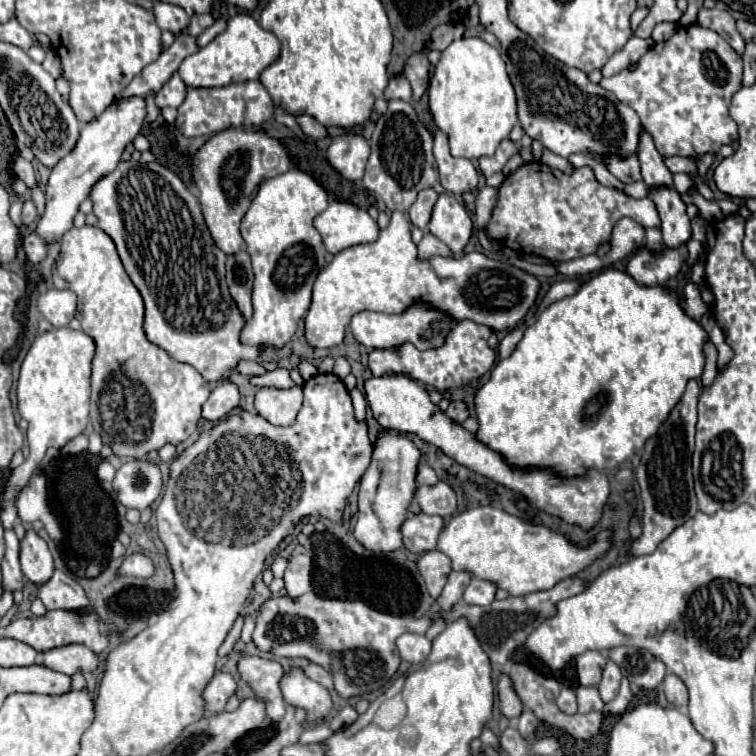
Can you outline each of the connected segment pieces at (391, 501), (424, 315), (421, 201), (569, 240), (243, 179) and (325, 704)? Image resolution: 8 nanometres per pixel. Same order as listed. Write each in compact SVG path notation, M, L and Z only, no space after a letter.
M382 432L374 444L372 462L360 480L358 494L358 520L354 526L354 538L370 552L394 552L402 548L400 524L408 514L408 500L414 498L416 470L420 450L402 434Z
M412 304L400 316L398 314L378 314L378 312L358 312L350 322L350 330L352 330L356 342L366 348L396 348L404 342L412 342L420 350L436 348L436 346L442 346L442 342L452 326L454 326L454 322L446 314L432 310L424 304Z
M422 190L422 192L418 194L416 202L412 204L412 208L410 208L410 212L408 212L414 226L418 226L420 230L424 230L424 228L428 226L430 216L432 216L432 208L434 208L436 200L438 200L438 194L436 194L434 190Z
M528 162L506 176L500 186L498 204L492 212L488 232L502 246L522 254L536 254L550 260L572 260L596 254L600 244L612 236L612 228L620 218L634 218L644 228L660 228L660 216L652 198L630 198L622 190L602 186L590 166L572 174L556 172L542 162Z
M224 130L210 138L198 154L198 178L196 186L200 190L200 206L208 230L224 254L236 254L242 250L240 220L246 214L258 186L262 180L276 174L284 174L290 168L290 158L284 146L266 136L264 132L244 132L244 130Z
M292 668L280 682L282 698L294 708L306 710L306 720L316 722L328 716L332 710L330 694L318 682L312 682L304 676L302 668Z

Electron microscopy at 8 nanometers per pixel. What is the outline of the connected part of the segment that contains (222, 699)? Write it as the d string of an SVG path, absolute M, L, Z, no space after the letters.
M218 672L210 680L210 684L204 690L204 700L206 700L206 712L218 714L224 710L228 698L236 692L236 682L230 674Z

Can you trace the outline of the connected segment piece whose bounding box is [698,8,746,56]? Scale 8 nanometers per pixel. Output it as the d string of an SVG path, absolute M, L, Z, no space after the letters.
M702 8L702 10L698 12L698 22L700 22L700 26L718 32L740 56L744 54L746 42L744 42L742 36L738 34L738 30L736 30L736 20L732 18L730 12L718 10L718 8L712 8L712 10Z

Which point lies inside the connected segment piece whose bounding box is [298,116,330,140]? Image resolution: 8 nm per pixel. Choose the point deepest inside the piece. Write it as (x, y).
(309, 125)

